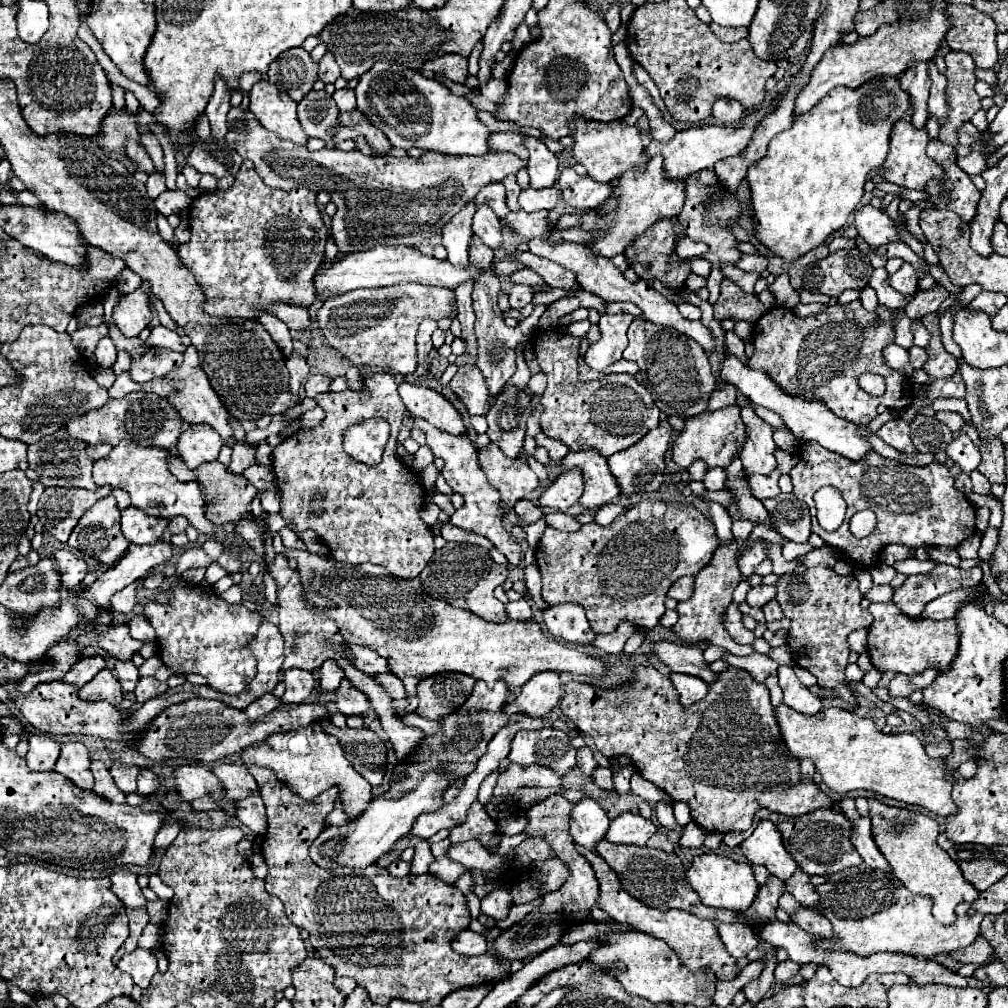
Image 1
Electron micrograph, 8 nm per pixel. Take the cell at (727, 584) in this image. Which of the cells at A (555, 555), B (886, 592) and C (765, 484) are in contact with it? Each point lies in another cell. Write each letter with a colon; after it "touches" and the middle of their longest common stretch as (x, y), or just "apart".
A: touches (710, 559)
B: apart
C: apart

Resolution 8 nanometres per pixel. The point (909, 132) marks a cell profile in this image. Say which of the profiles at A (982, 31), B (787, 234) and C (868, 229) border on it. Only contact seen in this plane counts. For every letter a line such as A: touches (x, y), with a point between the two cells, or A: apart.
A: apart
B: touches (889, 141)
C: apart

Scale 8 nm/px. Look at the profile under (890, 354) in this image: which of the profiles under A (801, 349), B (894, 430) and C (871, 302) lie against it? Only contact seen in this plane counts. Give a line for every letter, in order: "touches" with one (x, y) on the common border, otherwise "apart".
A: touches (889, 365)
B: apart
C: apart

